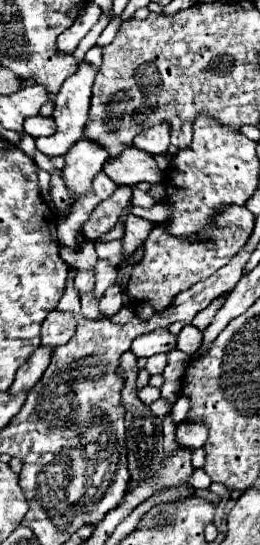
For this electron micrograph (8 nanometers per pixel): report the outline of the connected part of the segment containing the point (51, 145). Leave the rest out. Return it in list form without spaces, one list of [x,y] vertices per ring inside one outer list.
[[[79,63],[79,71],[75,75],[71,75],[69,79],[65,79],[61,91],[55,95],[55,113],[53,119],[57,123],[57,133],[51,137],[39,137],[37,139],[37,149],[43,151],[47,157],[59,157],[65,155],[71,145],[75,141],[79,141],[83,137],[83,127],[89,121],[89,103],[91,103],[91,87],[95,81],[95,69],[89,63]]]

